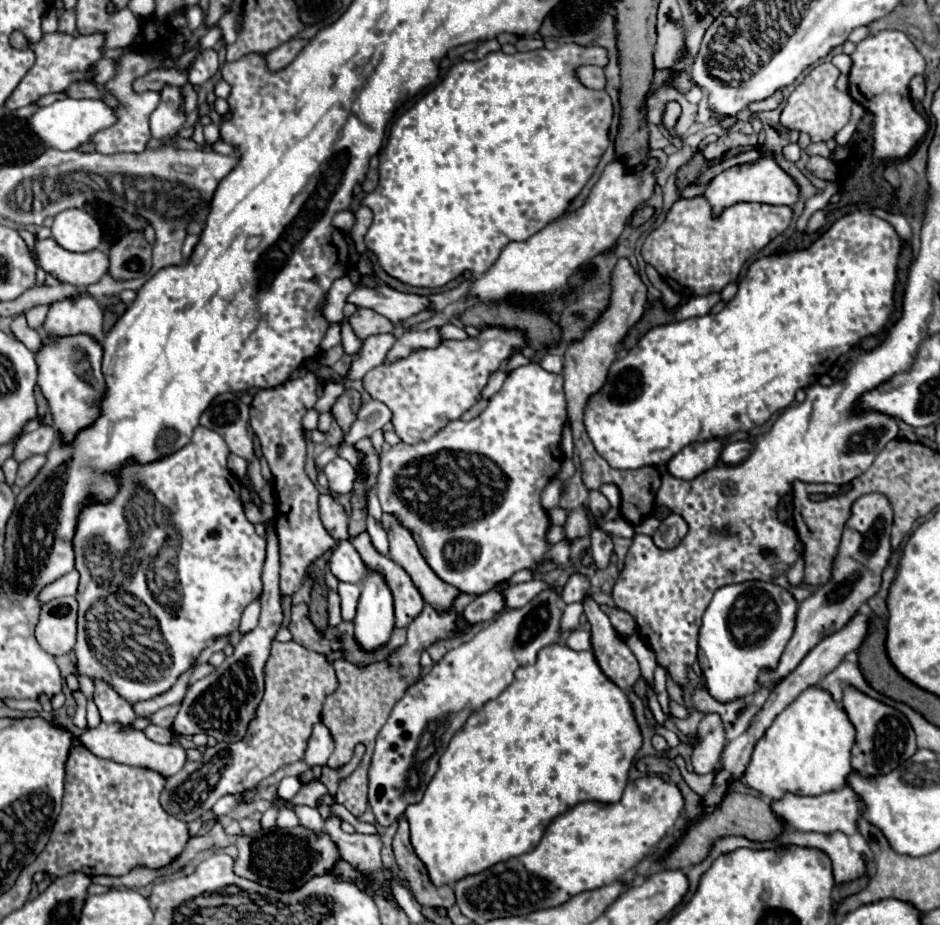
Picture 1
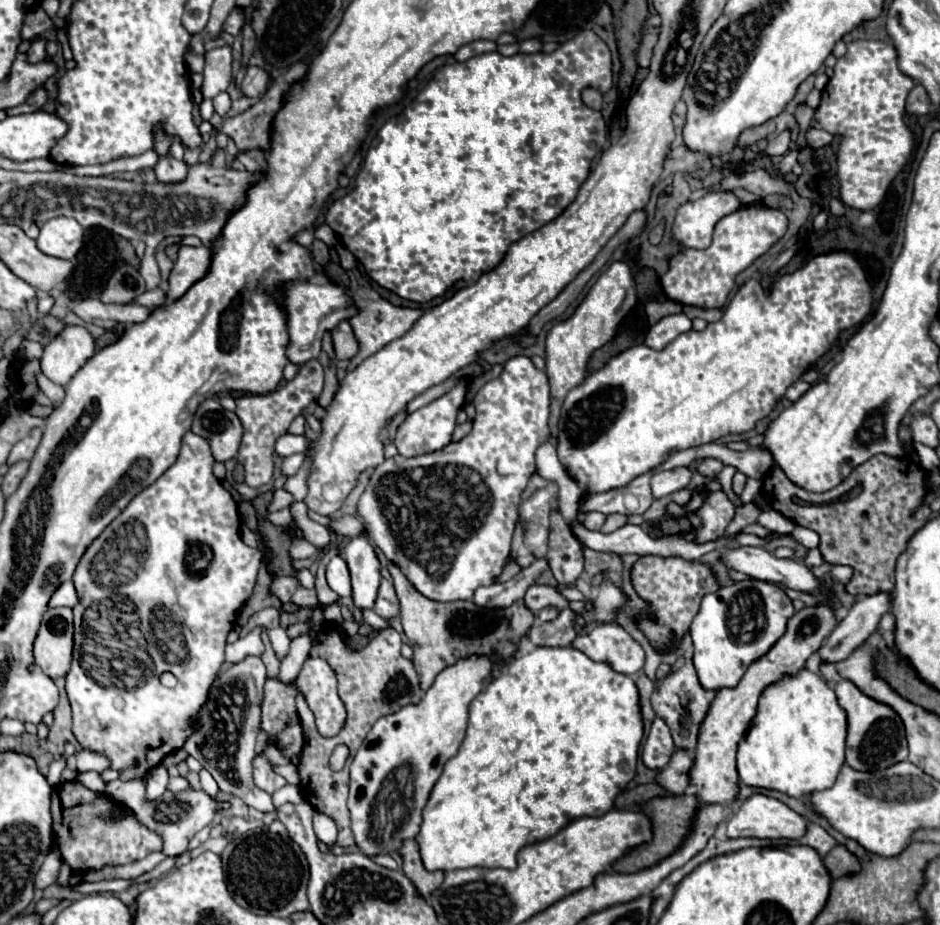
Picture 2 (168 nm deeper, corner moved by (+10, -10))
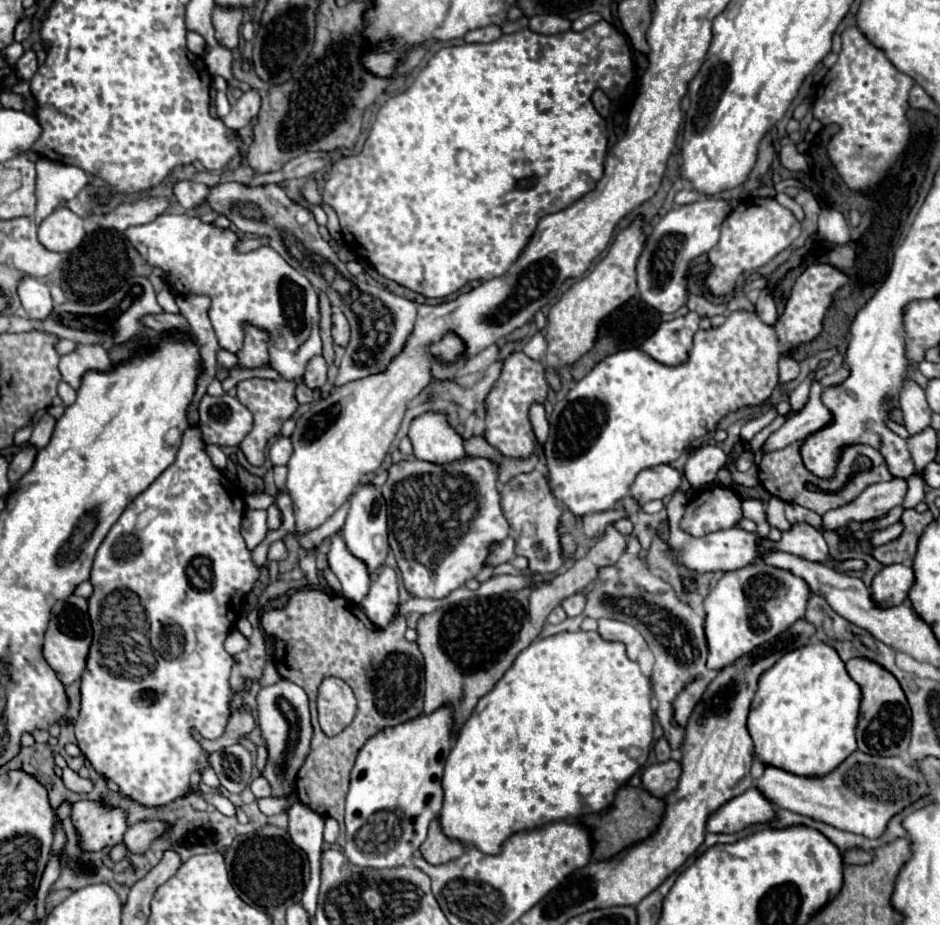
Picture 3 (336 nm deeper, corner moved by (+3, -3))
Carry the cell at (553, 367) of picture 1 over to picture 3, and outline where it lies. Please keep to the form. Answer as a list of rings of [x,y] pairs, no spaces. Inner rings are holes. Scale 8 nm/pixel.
[[[537,331],[525,345],[523,345],[523,353],[531,359],[539,359],[545,353],[545,339],[543,335]]]

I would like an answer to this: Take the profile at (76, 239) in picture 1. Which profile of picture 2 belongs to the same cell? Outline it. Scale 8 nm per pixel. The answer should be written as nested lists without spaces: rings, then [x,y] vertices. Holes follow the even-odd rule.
[[[56,216],[40,228],[40,236],[36,242],[38,248],[48,256],[76,260],[84,244],[84,230],[74,218]]]

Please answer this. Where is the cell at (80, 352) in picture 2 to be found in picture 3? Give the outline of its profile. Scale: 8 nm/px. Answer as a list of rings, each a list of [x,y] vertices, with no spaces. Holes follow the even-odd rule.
[[[77,345],[73,353],[63,355],[59,361],[63,381],[67,381],[75,391],[79,389],[83,375],[91,369],[99,373],[107,373],[113,369],[111,359],[101,345]]]

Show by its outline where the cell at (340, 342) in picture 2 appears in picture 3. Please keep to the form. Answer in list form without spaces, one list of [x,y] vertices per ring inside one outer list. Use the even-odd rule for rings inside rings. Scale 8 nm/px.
[[[333,309],[333,327],[331,327],[331,337],[337,345],[345,347],[345,343],[349,341],[349,323],[345,319],[345,315],[341,315],[341,311]]]

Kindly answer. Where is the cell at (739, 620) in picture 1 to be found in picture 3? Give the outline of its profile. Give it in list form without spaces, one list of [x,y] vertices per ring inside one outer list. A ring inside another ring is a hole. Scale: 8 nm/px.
[[[757,557],[751,565],[723,573],[717,585],[705,597],[705,635],[709,643],[709,669],[721,669],[753,651],[765,641],[771,641],[779,633],[787,631],[797,619],[803,619],[807,599],[811,595],[809,585],[795,577],[787,569],[767,565]]]

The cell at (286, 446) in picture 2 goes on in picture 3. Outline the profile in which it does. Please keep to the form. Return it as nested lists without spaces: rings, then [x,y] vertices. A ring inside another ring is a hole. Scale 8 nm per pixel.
[[[277,437],[277,439],[271,443],[267,457],[269,457],[269,461],[271,461],[273,465],[285,465],[285,463],[289,461],[291,451],[293,451],[293,449],[291,449],[291,443],[289,443],[289,437]]]

